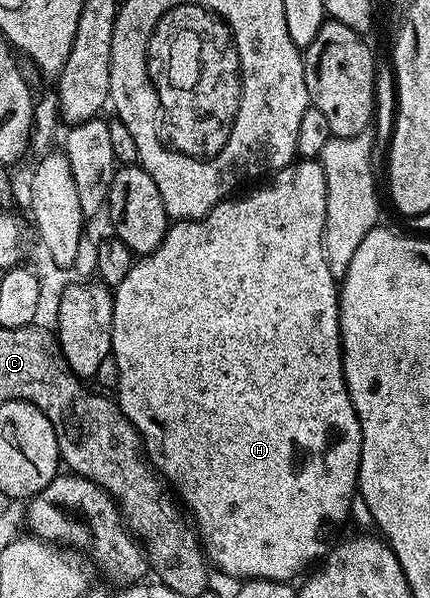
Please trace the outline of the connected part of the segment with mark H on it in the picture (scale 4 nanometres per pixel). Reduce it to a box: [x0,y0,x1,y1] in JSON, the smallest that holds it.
[111,160,361,582]

